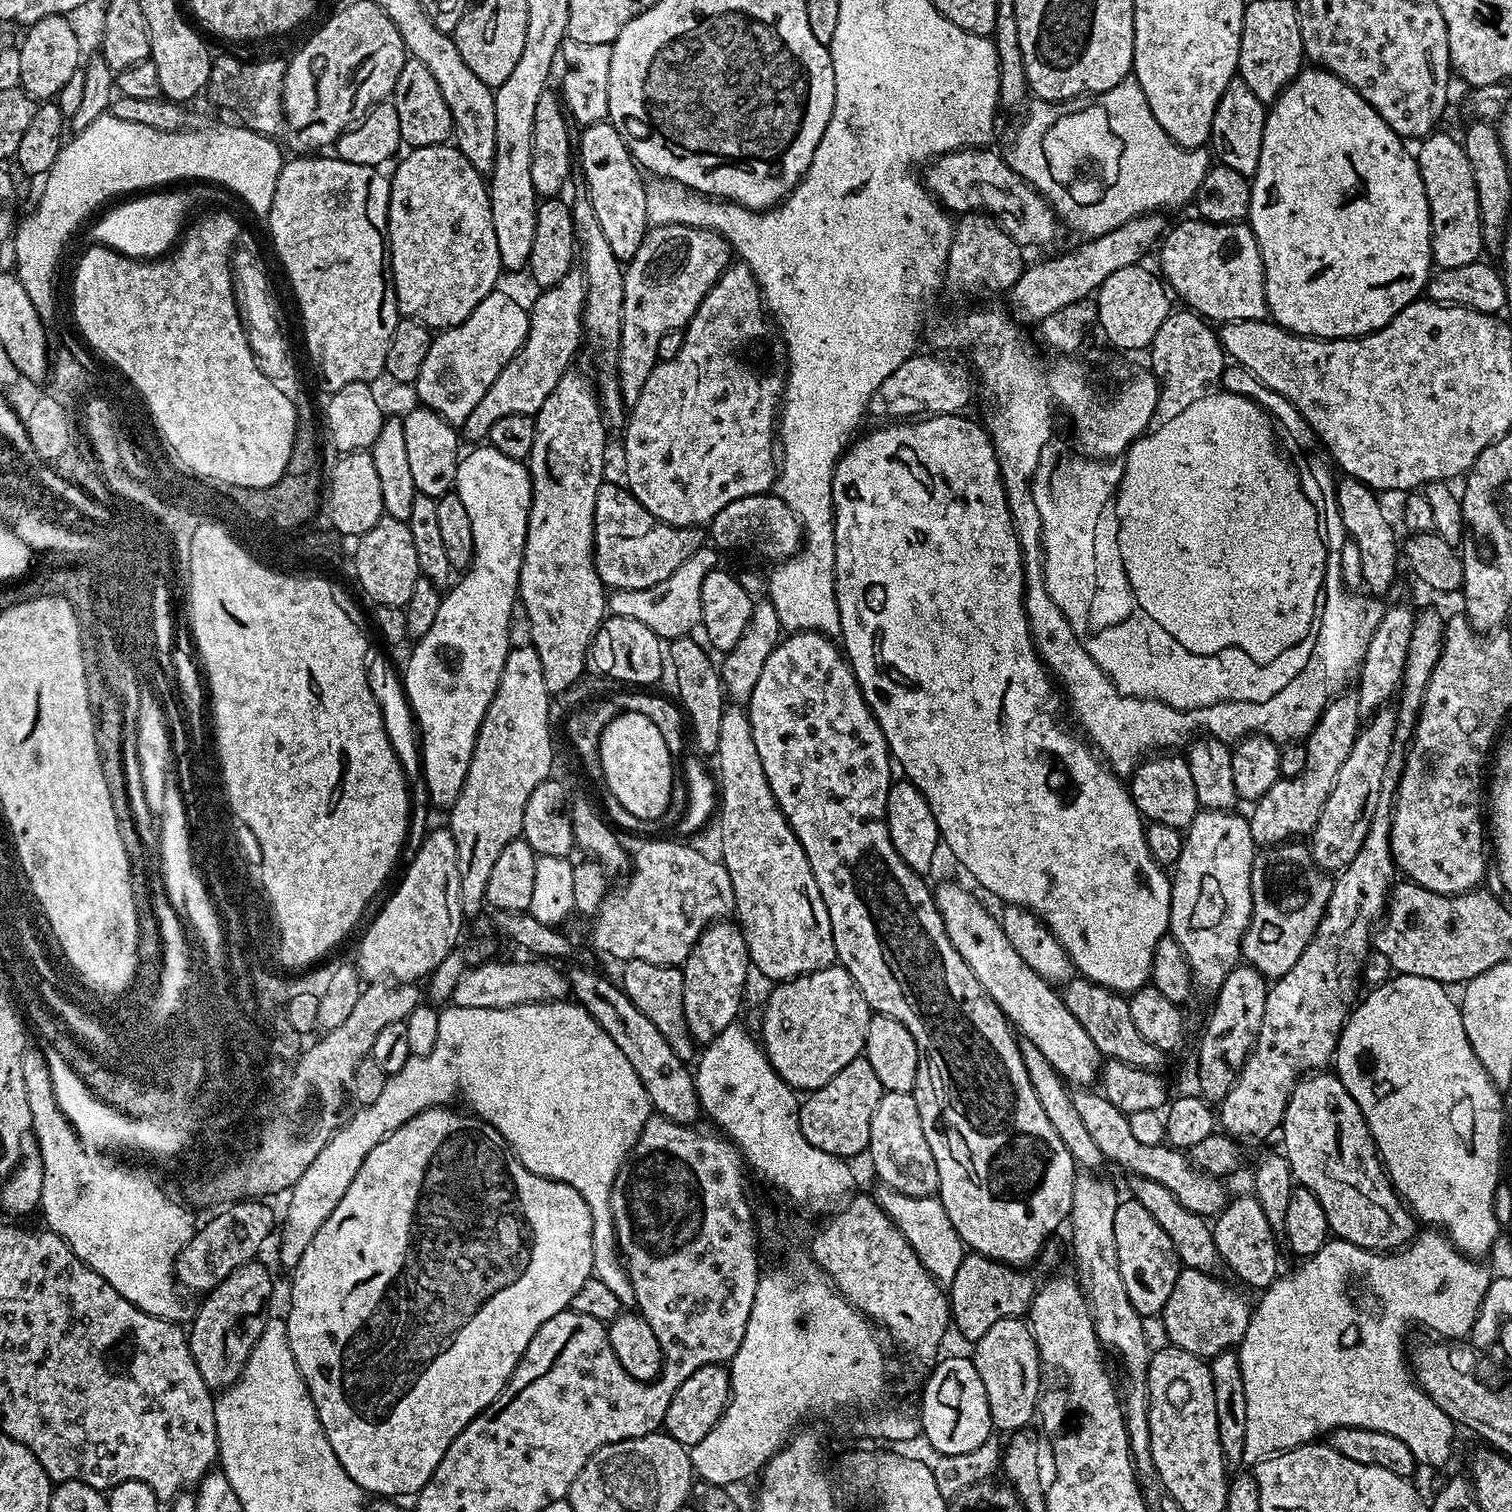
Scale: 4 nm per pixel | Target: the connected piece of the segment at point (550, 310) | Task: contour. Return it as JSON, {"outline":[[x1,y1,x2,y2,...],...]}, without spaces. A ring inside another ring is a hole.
{"outline":[[573,270,552,288,545,288,539,293,528,313,528,333,526,342,518,350,514,358,494,378,494,382,482,394,482,402,470,410,470,418,462,426,465,441,480,442,488,435,488,431,498,422,498,418,506,418,506,414,526,414,535,417,536,411,550,398,554,386,558,386,558,378,562,378,565,370,573,367,572,355,582,348,582,321,584,319,584,299,586,285,583,271]]}

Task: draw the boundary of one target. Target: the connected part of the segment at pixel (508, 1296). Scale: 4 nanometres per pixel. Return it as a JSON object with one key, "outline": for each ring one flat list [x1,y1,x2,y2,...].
{"outline":[[448,1106,427,1108,378,1142,378,1146,366,1154,362,1170,354,1174,350,1190,346,1190,338,1206,334,1206,334,1214,326,1218,310,1246,306,1246,302,1262,290,1272,292,1305,286,1319,294,1362,298,1362,298,1370,318,1410,322,1430,334,1454,338,1454,338,1462,342,1462,346,1474,354,1478,357,1486,376,1498,412,1498,424,1489,450,1442,499,1398,536,1331,550,1318,565,1311,582,1282,592,1276,592,1215,586,1198,566,1182,549,1180,547,1176,526,1170,494,1126,477,1116,459,1116,452,1110]]}

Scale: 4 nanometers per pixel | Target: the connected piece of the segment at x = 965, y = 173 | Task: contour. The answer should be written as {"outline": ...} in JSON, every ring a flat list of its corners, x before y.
{"outline":[[988,146,959,148,957,152,945,152,935,157,927,165,928,173,925,176,923,173,923,183,949,213,987,212,1025,250,1050,243,1056,236,1056,211,1034,185,1027,184,1004,161,999,151,991,152,990,149]]}

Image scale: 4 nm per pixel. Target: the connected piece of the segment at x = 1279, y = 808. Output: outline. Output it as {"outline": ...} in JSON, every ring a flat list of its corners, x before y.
{"outline":[[1341,694,1325,703,1320,721,1306,738,1306,766,1302,772,1274,782,1274,786,1270,786,1270,790,1266,790,1266,794,1262,794,1262,798,1251,805,1248,825,1253,844,1275,846,1307,837,1311,833,1322,814,1322,806,1326,806,1326,798,1330,798,1330,790,1334,790,1342,762,1350,758,1350,750,1361,727,1362,713,1355,695]]}

